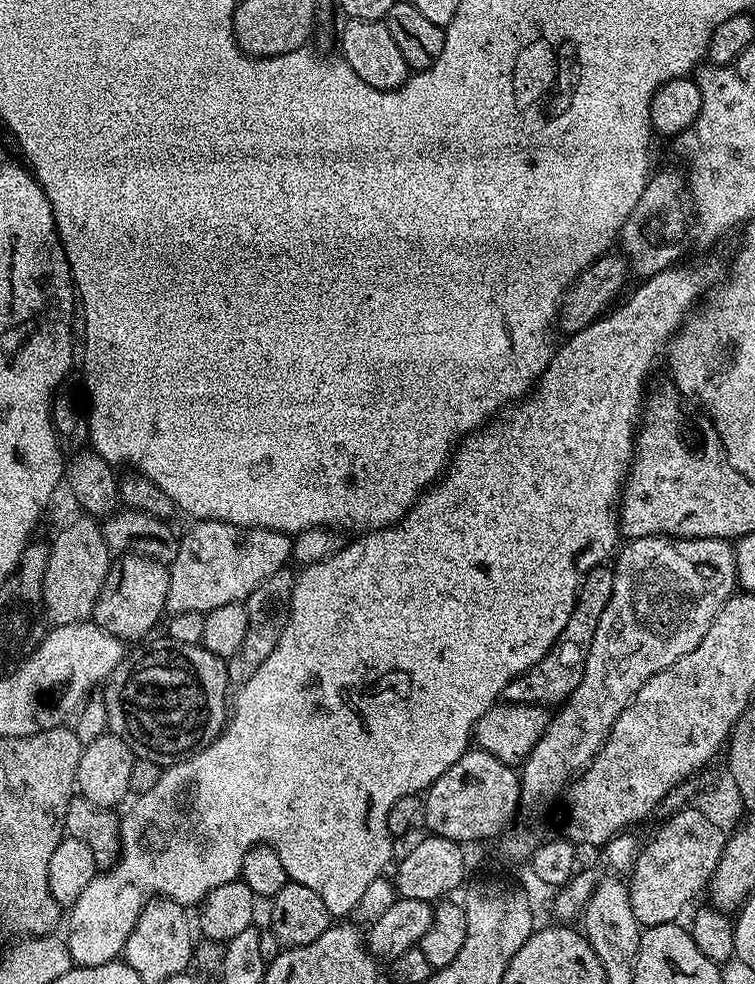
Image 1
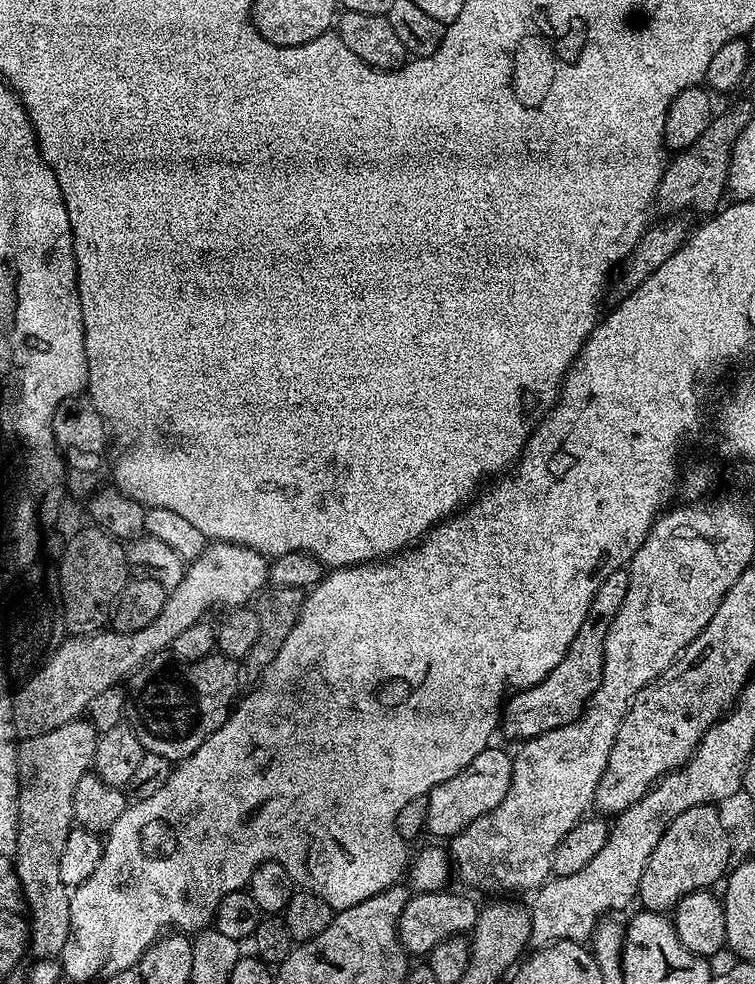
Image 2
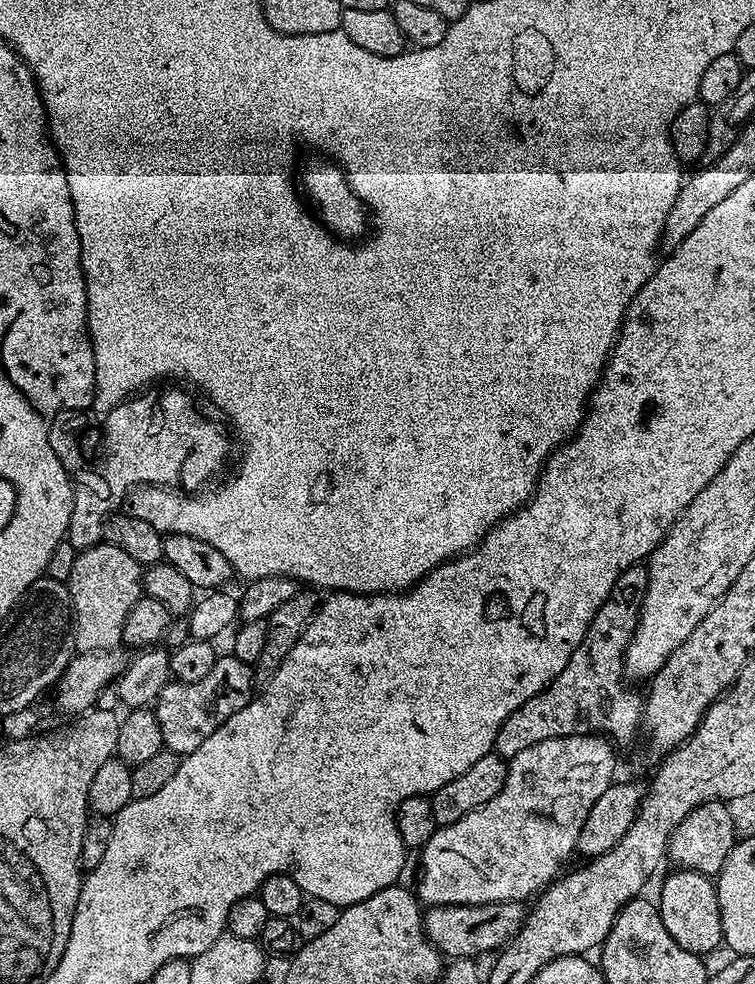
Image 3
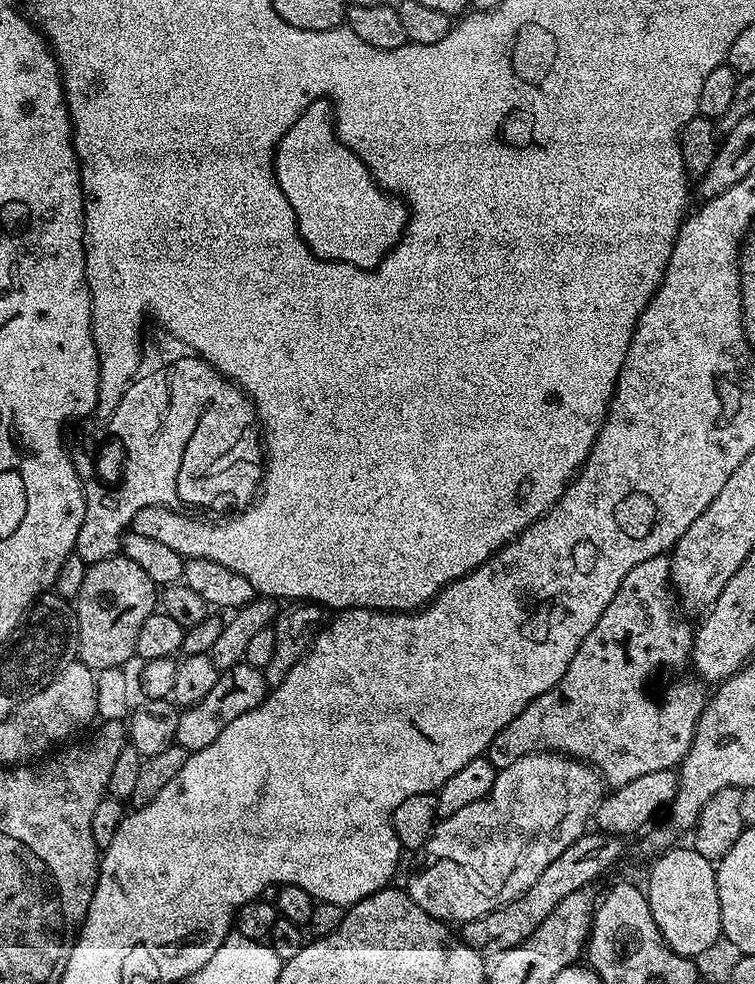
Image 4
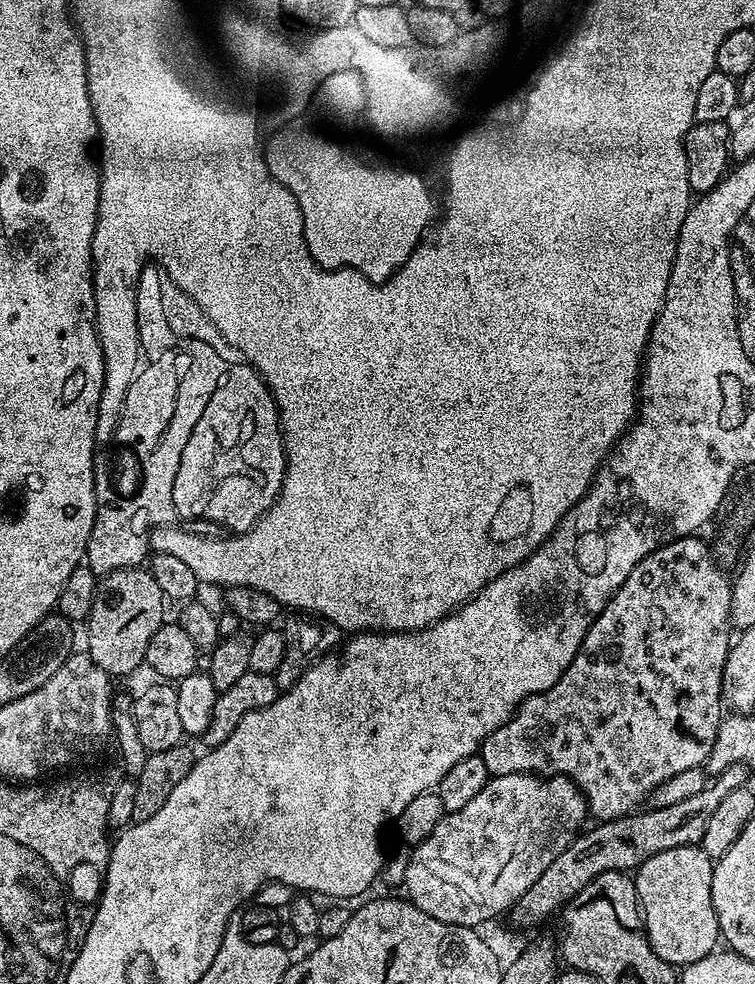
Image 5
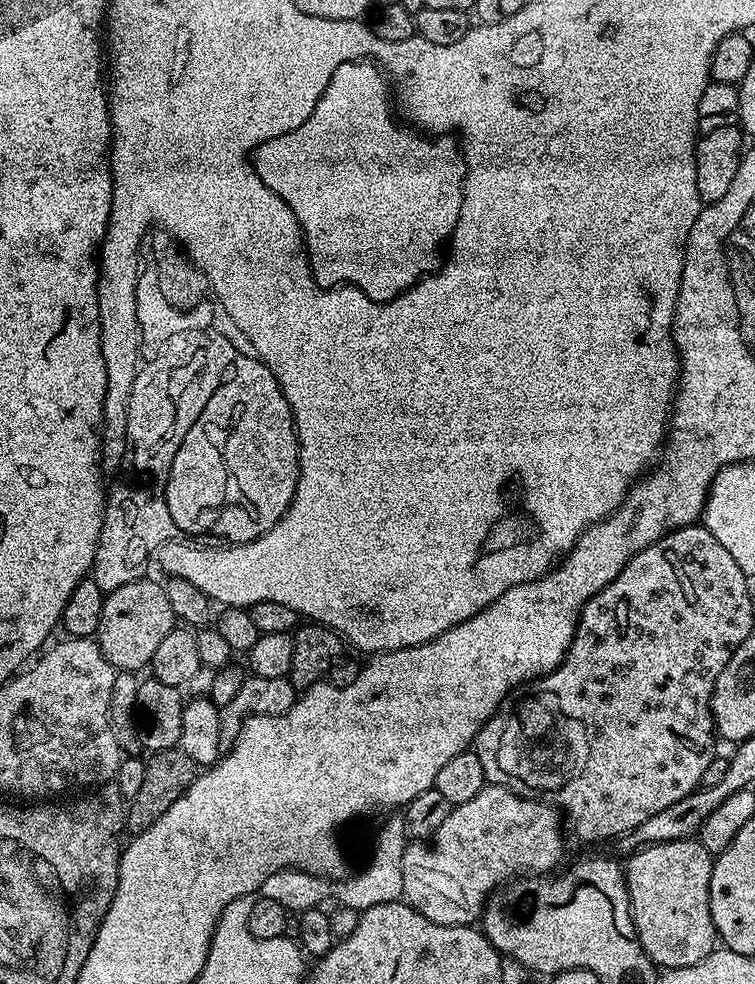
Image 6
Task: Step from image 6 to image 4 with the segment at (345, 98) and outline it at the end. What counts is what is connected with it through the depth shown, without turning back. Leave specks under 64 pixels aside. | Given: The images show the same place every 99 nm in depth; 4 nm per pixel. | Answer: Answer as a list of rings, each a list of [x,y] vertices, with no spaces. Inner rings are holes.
[[[327,99],[314,101],[314,103],[286,129],[283,136],[280,137],[280,145],[276,147],[275,165],[276,181],[282,190],[282,194],[286,194],[286,202],[290,202],[290,206],[294,210],[294,218],[296,219],[298,230],[300,231],[300,237],[304,239],[306,246],[320,260],[337,260],[343,264],[353,264],[359,268],[371,270],[380,265],[381,260],[396,247],[396,243],[398,243],[401,236],[404,235],[404,228],[408,224],[409,217],[408,205],[405,204],[403,200],[393,195],[393,193],[384,191],[384,189],[376,183],[376,179],[372,176],[371,170],[353,154],[352,149],[348,148],[336,137],[332,105]]]

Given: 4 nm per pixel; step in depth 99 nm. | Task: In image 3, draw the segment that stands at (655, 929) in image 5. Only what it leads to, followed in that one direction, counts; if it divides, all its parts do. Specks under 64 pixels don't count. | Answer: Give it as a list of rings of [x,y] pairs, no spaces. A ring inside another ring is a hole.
[[[672,870],[660,888],[658,907],[662,926],[670,930],[670,938],[674,938],[678,946],[703,954],[722,943],[724,931],[713,877],[704,876],[701,872]]]

